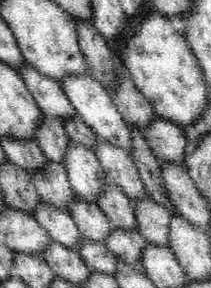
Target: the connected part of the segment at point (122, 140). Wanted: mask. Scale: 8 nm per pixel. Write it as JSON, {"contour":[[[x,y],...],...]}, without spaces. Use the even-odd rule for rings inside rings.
{"contour":[[[74,73],[68,75],[64,81],[60,81],[62,90],[66,92],[70,102],[76,108],[76,113],[98,134],[100,139],[104,139],[116,147],[132,149],[132,134],[128,130],[128,124],[124,121],[123,115],[112,102],[108,89],[106,89],[99,81],[96,81],[90,73]]]}

